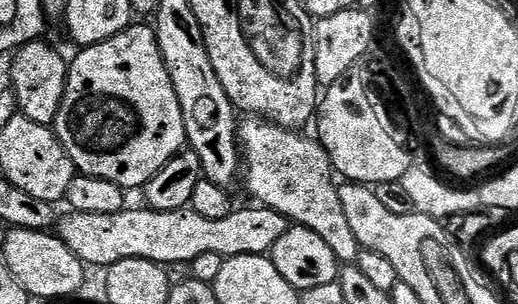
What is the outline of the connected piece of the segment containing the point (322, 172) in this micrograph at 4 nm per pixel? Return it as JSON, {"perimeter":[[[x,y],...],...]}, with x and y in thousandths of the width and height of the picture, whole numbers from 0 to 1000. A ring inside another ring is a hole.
{"perimeter":[[[479,385],[459,418],[459,487],[467,526],[467,589],[471,576],[471,615],[496,658],[508,684],[517,684],[548,711],[558,730],[573,743],[591,747],[612,766],[614,780],[627,793],[639,826],[651,839],[662,832],[681,836],[685,803],[680,796],[680,770],[674,740],[660,701],[656,638],[651,605],[641,605],[645,566],[633,530],[633,507],[618,480],[608,454],[593,457],[571,424],[537,418],[512,395]]]}

